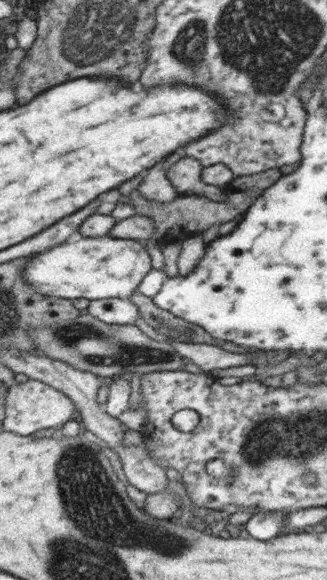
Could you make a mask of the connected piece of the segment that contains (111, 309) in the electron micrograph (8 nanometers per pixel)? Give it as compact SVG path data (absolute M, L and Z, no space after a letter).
M125 298L91 300L87 312L91 316L111 325L133 325L141 317L137 306L131 303L130 299Z

